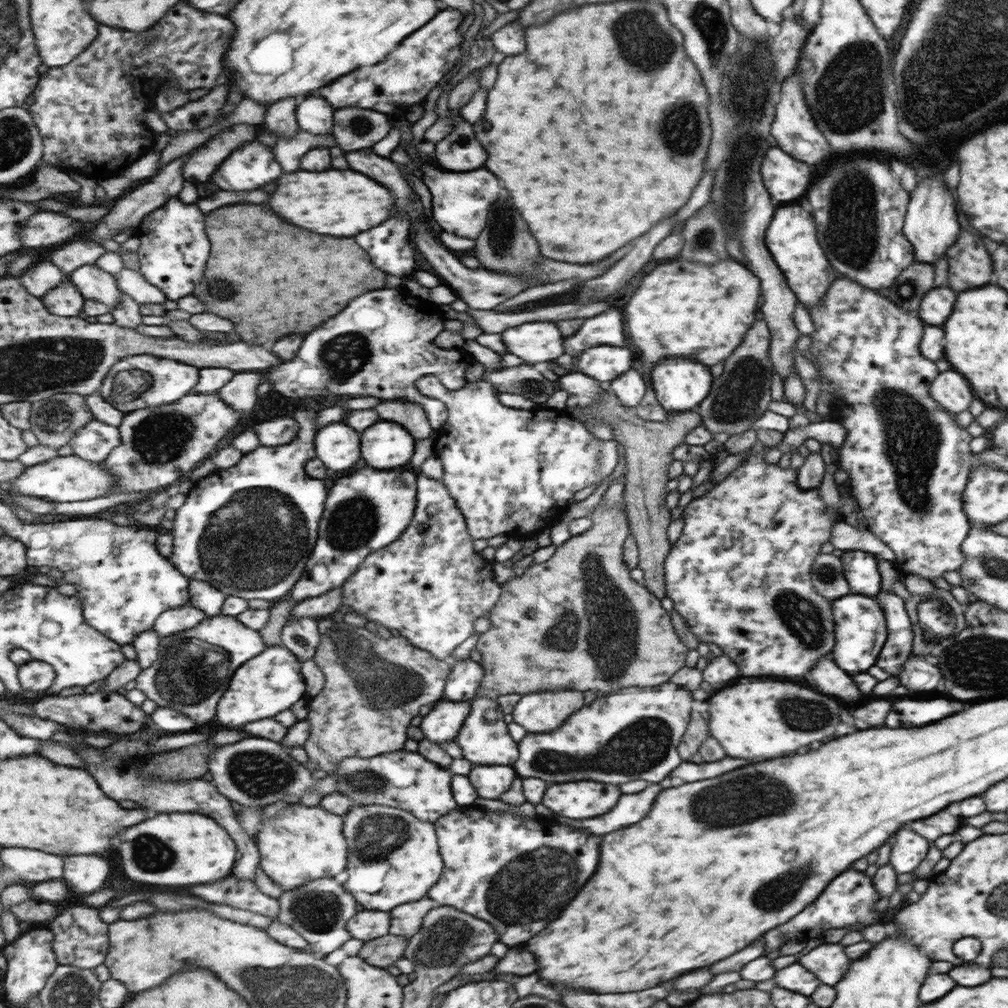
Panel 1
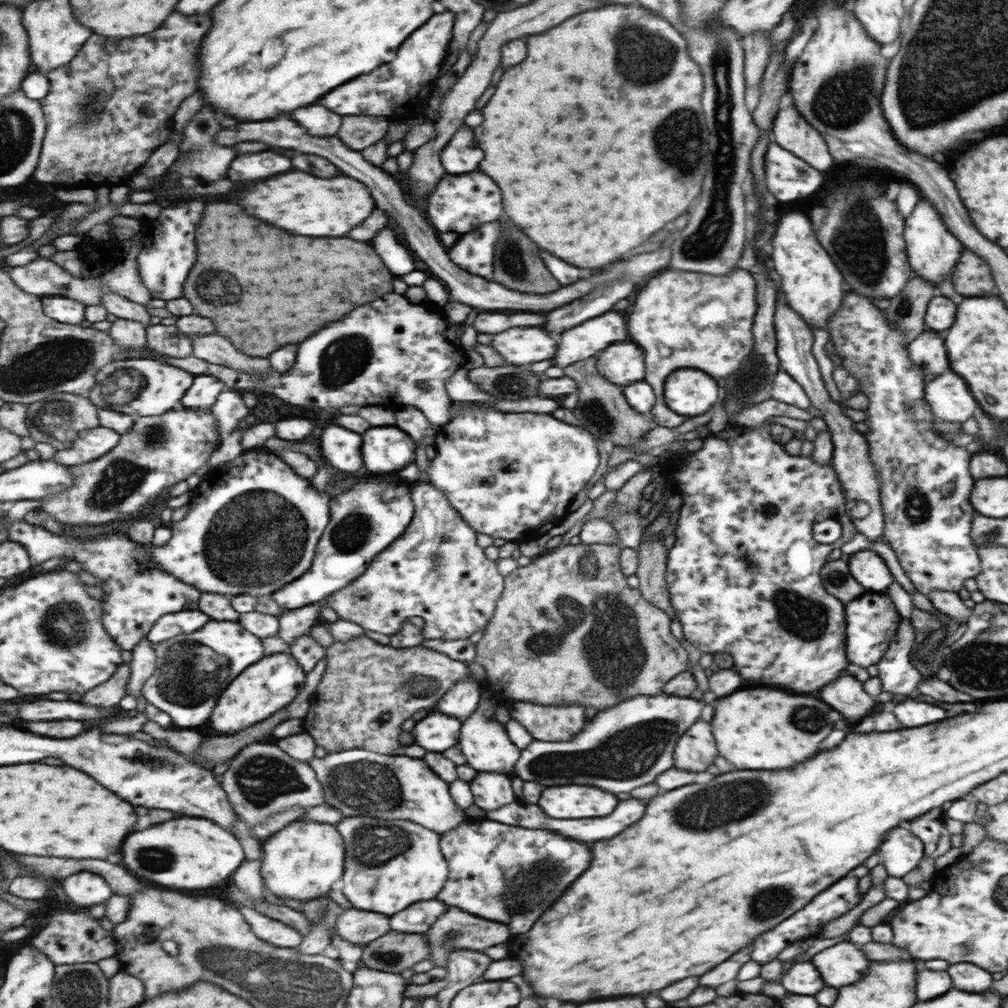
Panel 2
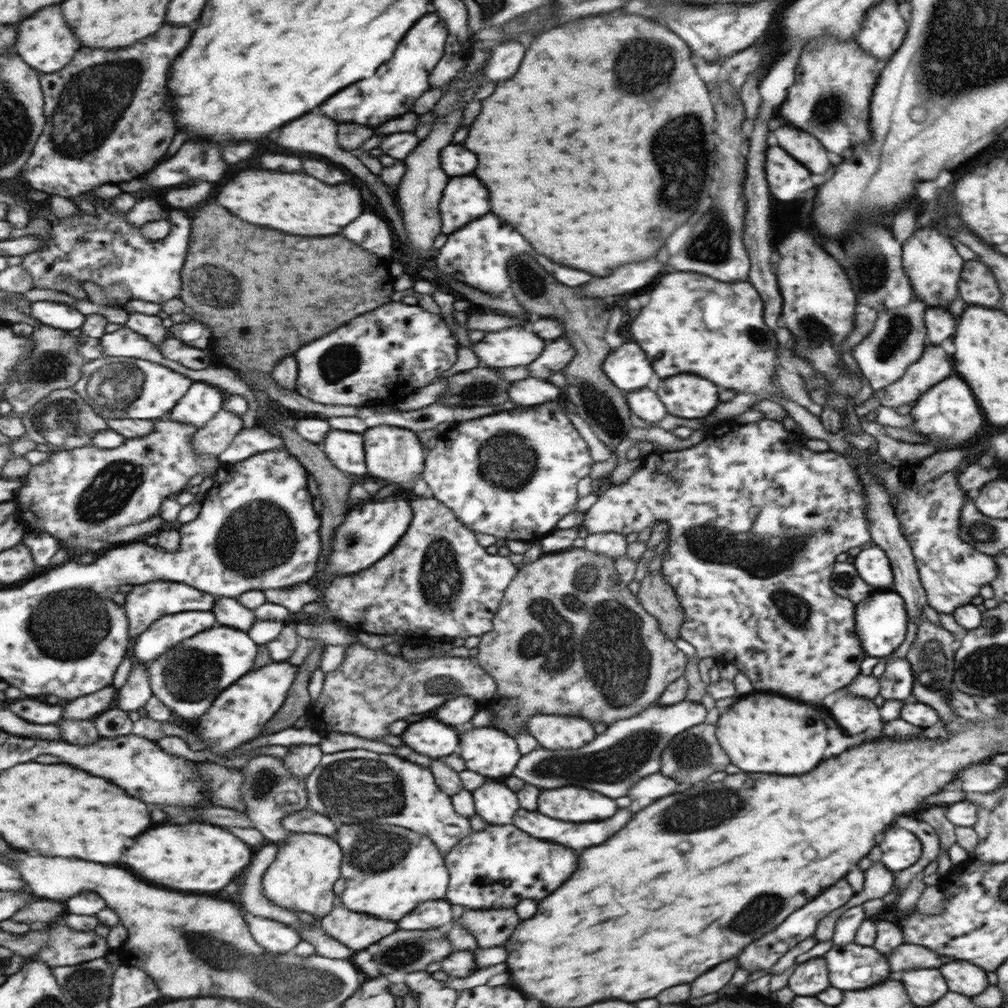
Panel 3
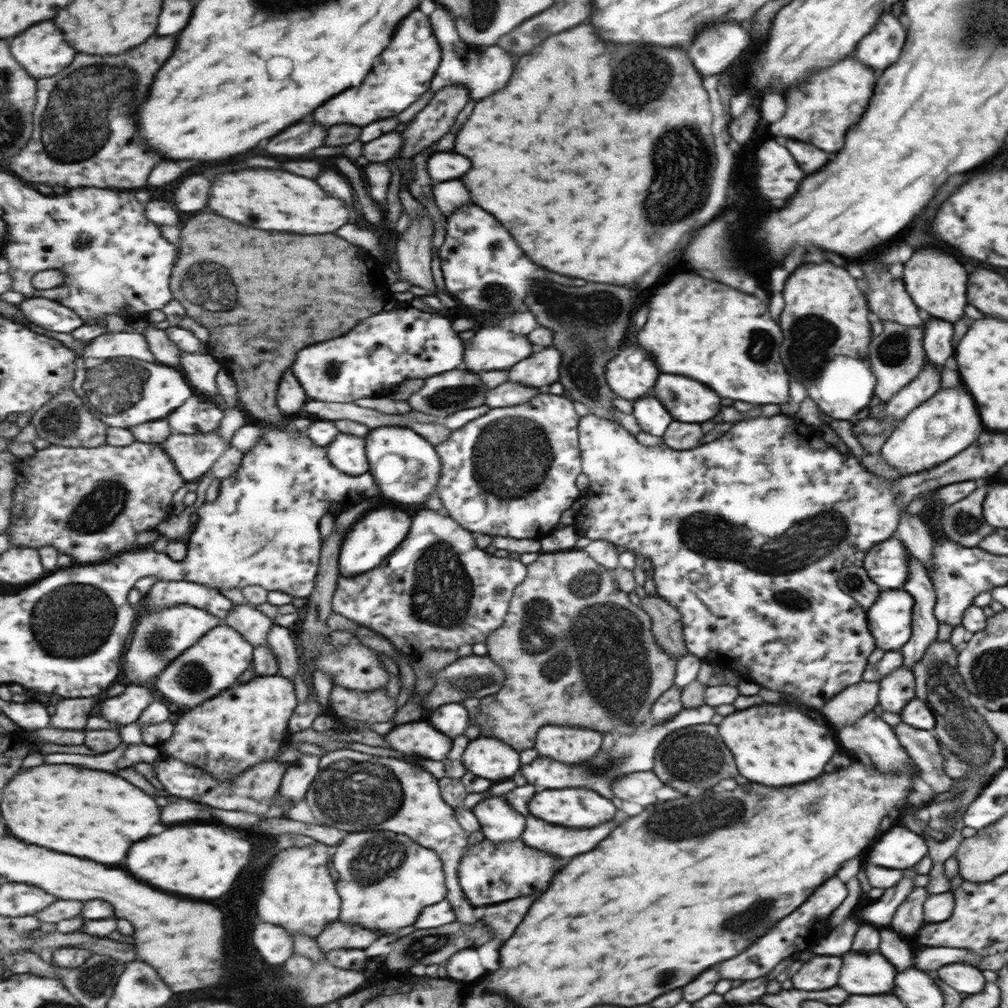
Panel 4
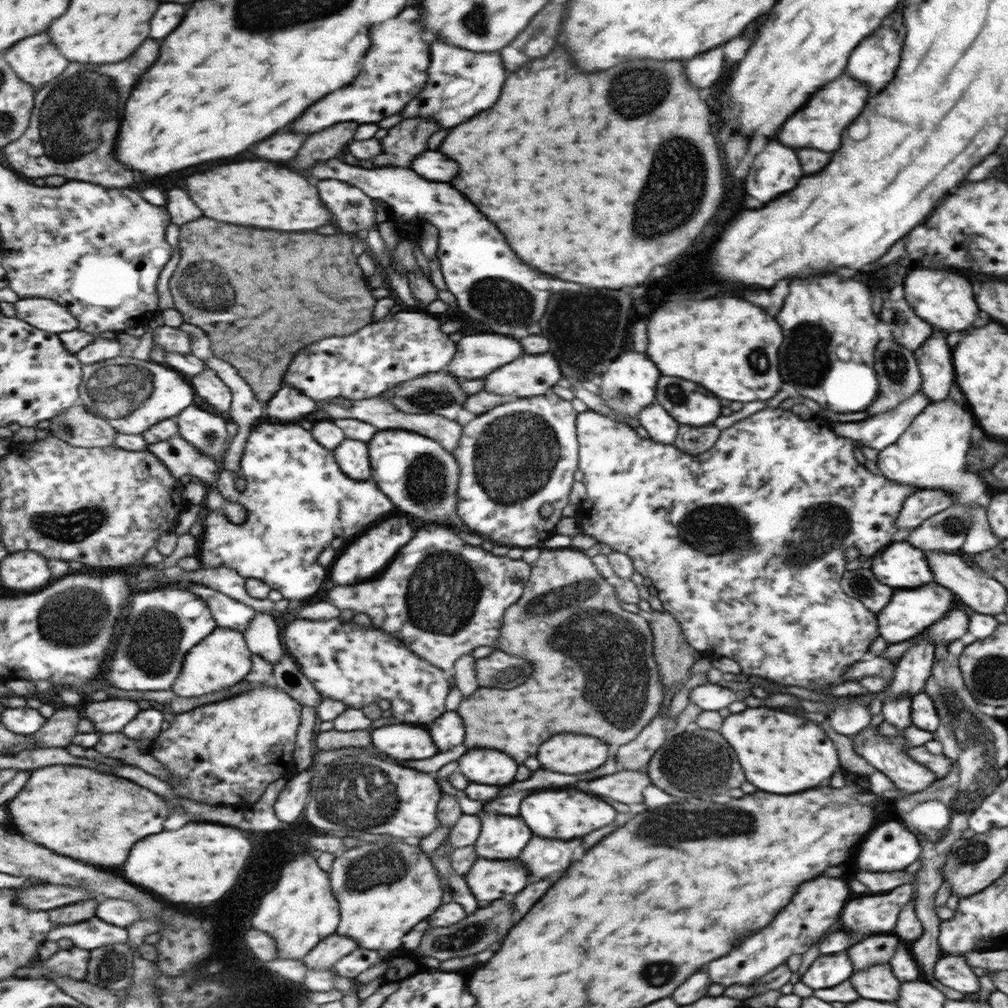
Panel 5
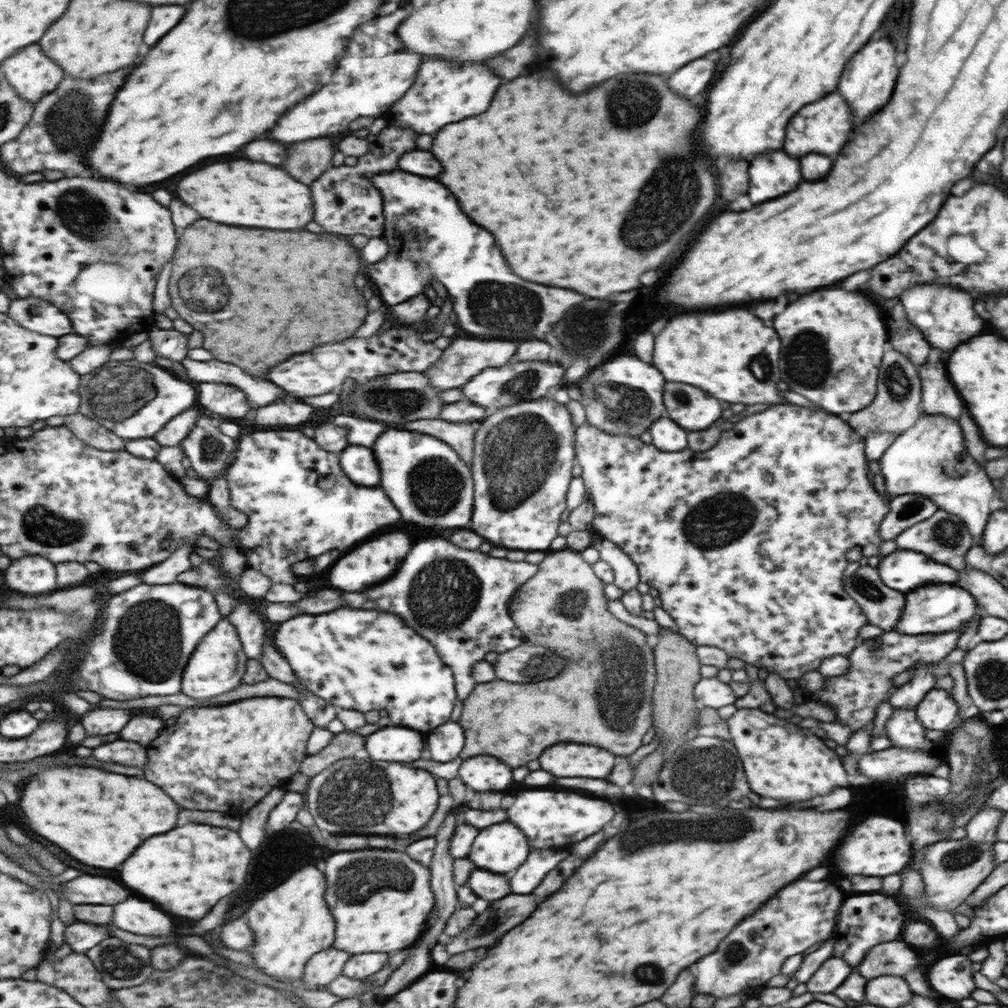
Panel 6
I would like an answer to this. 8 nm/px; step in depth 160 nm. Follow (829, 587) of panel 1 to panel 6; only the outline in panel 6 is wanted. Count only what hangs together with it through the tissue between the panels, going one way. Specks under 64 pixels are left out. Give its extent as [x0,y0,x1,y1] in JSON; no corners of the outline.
[843,563,903,631]

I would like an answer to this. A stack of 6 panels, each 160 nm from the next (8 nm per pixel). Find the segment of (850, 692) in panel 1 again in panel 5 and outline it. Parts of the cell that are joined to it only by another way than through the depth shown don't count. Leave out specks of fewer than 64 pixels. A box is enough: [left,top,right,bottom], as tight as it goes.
[850,725,936,793]

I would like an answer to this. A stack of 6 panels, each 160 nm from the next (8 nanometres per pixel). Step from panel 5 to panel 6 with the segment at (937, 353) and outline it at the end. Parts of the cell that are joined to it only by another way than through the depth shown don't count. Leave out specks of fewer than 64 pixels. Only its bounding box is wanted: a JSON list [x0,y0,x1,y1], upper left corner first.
[919,362,961,420]

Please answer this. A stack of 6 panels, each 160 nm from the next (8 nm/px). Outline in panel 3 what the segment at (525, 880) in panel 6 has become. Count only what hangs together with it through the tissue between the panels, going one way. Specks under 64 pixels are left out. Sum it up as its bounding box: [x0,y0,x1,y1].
[514,808,631,850]

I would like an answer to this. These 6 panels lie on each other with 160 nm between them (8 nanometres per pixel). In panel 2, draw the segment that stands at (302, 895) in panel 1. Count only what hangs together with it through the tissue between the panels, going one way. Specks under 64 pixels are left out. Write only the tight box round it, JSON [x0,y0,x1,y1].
[297,895,346,955]

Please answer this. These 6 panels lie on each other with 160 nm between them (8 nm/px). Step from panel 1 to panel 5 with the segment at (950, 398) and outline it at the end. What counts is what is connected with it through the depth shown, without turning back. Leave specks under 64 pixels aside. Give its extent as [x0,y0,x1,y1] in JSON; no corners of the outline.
[876,398,1002,556]

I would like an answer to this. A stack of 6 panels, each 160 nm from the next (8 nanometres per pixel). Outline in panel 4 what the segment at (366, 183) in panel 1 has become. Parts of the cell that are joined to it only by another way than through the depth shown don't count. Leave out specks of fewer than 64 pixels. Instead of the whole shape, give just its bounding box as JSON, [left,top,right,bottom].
[209,168,351,234]

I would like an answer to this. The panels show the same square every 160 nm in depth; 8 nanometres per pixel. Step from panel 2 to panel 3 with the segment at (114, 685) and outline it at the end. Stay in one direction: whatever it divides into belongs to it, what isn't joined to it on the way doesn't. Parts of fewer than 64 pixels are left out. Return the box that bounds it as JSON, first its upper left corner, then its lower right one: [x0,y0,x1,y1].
[65,685,118,720]

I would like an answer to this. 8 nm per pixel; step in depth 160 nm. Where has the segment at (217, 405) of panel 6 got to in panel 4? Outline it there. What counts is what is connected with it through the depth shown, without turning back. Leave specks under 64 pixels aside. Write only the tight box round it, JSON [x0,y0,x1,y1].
[180,351,224,397]

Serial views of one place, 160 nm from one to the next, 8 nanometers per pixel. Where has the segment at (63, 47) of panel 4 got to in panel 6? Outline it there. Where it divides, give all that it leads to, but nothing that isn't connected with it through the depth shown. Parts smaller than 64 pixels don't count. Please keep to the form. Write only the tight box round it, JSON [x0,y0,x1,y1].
[1,44,65,104]

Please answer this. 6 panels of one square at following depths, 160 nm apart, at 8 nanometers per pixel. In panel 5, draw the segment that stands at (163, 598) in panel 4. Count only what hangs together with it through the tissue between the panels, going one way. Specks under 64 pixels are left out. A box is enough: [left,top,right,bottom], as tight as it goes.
[187,584,259,634]

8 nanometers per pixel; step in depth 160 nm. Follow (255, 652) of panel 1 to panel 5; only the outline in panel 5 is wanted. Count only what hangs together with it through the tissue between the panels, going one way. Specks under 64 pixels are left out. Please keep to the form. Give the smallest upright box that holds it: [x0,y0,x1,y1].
[173,628,254,698]

